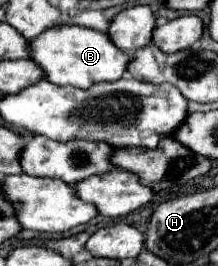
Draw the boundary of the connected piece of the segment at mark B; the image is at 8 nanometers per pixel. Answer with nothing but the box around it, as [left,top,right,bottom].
[29,26,129,88]

